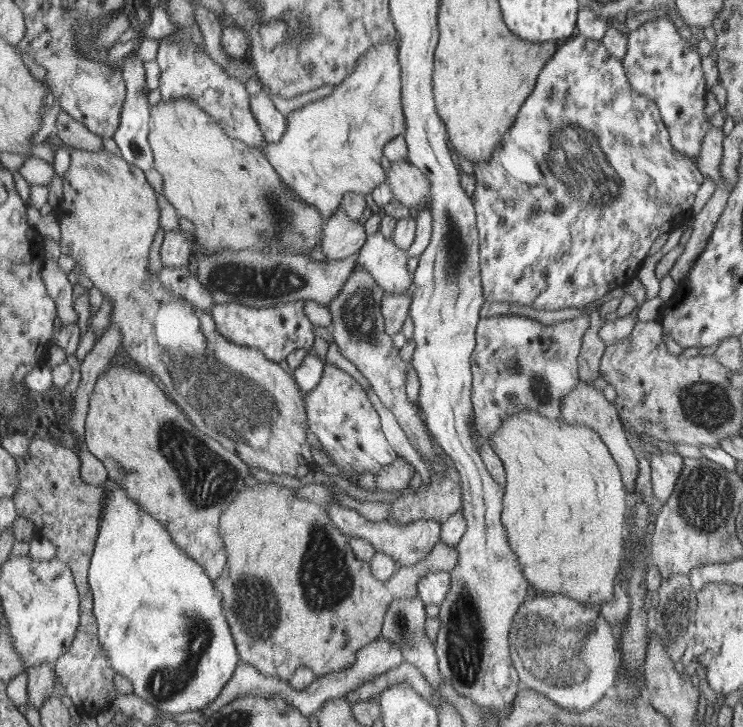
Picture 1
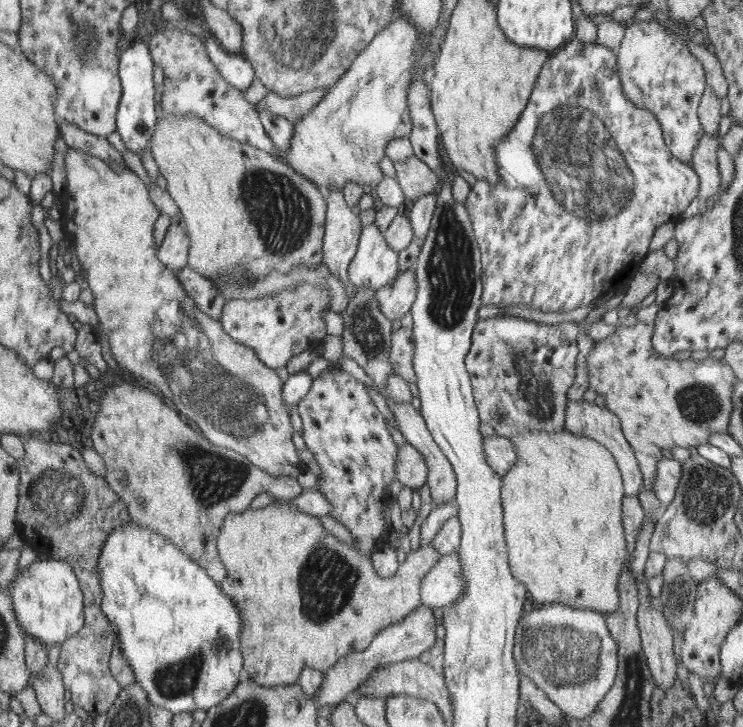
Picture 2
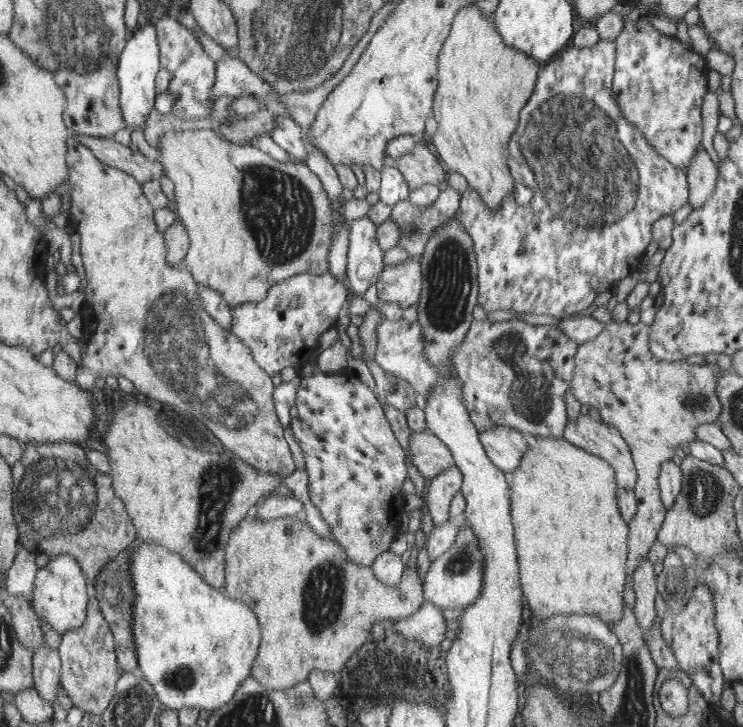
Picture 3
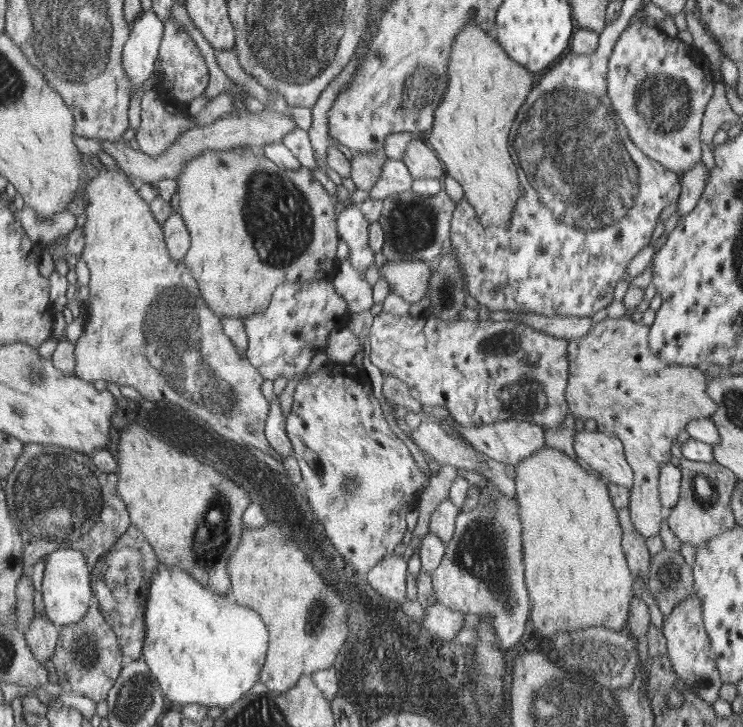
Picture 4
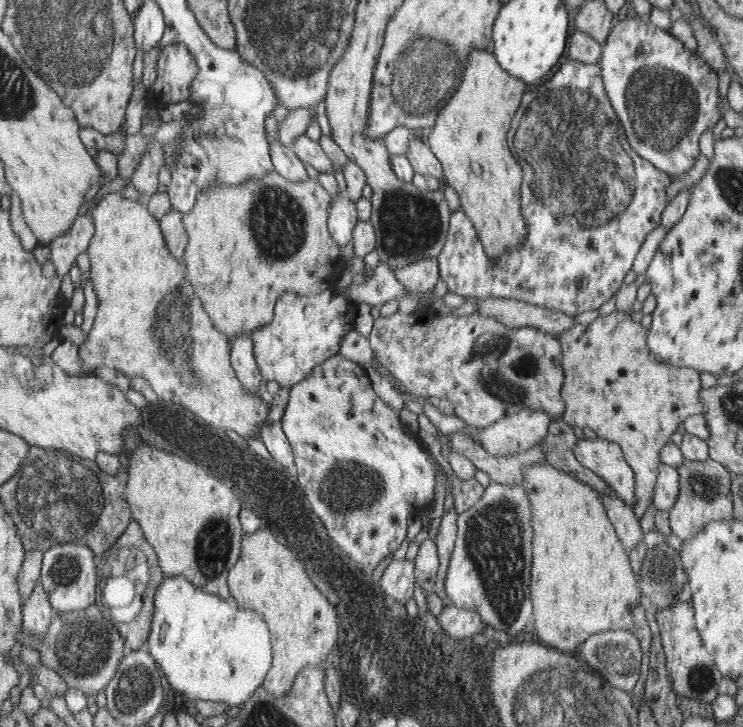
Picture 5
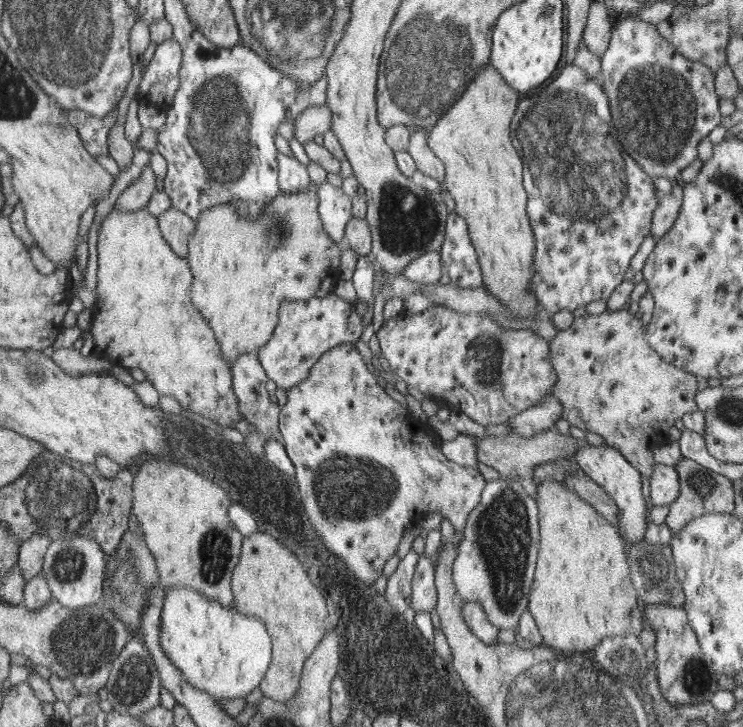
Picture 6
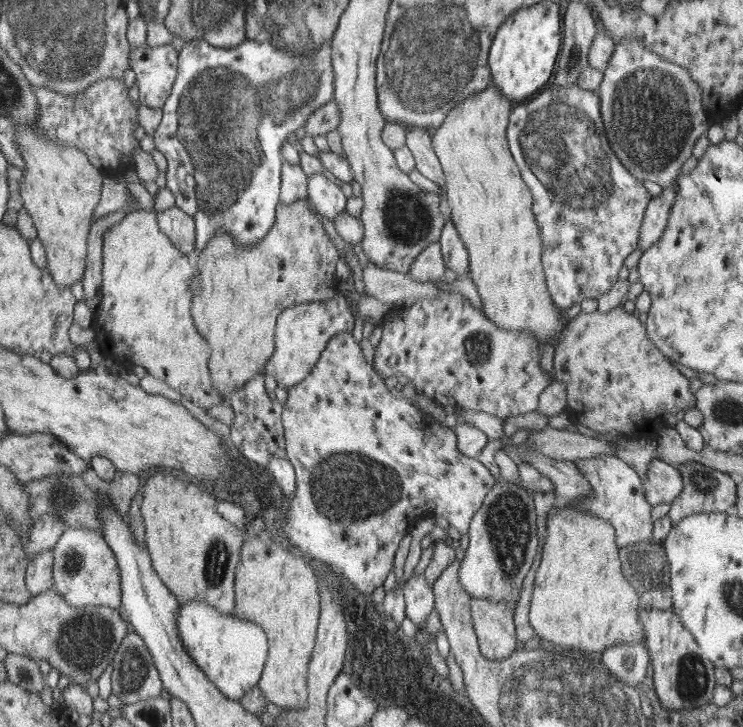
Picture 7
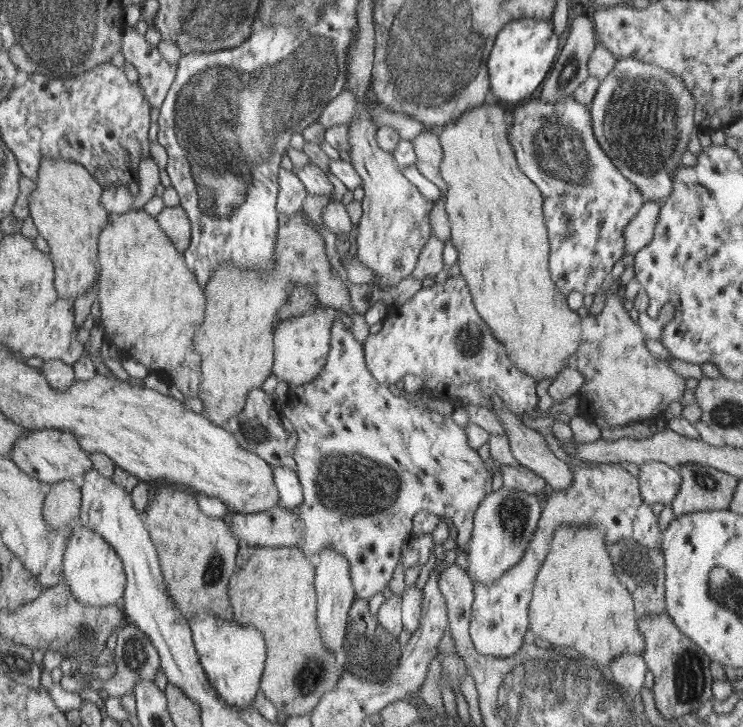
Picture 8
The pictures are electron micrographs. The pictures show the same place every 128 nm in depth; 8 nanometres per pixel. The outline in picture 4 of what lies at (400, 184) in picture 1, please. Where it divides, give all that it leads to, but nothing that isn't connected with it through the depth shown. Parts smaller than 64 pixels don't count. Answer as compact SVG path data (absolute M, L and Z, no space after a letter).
M411 139L402 156L412 179L437 180L445 175L443 164L424 139Z

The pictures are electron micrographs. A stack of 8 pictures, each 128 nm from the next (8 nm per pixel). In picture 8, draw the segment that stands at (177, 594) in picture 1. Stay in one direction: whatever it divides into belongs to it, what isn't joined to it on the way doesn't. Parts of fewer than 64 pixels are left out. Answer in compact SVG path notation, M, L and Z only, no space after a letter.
M203 612L193 615L188 624L208 683L228 705L239 710L251 707L260 688L260 676L264 670L264 659L267 658L267 646L261 632L249 626L239 626L235 620L224 621Z

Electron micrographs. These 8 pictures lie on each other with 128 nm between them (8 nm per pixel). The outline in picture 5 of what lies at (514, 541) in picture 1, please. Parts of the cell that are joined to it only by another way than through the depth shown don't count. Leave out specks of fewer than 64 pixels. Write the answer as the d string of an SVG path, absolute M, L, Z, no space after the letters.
M537 461L531 463L522 470L521 486L531 501L531 523L533 528L533 562L531 568L531 593L532 601L535 605L533 611L532 628L535 630L537 638L545 645L549 645L555 649L566 653L572 653L588 636L603 631L612 631L615 629L631 630L633 619L631 619L631 611L635 605L639 603L640 590L633 576L631 567L629 567L628 554L625 553L619 539L616 537L614 528L608 519L604 504L601 502L598 492L589 485L582 483L579 479L564 473L563 471L553 468L547 461Z

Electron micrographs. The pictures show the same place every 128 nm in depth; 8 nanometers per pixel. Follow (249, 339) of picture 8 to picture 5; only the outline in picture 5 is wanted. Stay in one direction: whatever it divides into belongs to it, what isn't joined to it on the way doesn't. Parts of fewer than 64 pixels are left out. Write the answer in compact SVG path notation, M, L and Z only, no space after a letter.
M275 170L260 179L249 179L238 185L215 183L196 196L191 210L183 213L188 235L182 262L186 277L193 286L205 312L228 342L237 336L250 337L255 330L273 320L273 300L285 292L295 295L317 295L327 289L327 280L333 274L333 260L339 258L339 248L333 240L325 220L332 202L331 196L315 179L288 181Z

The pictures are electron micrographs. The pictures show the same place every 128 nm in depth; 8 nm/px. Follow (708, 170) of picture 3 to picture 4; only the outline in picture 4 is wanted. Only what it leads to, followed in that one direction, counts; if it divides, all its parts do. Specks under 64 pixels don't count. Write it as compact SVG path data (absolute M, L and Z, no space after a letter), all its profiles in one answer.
M701 160L682 173L680 179L681 192L675 204L679 216L693 210L704 189L707 177L708 170Z

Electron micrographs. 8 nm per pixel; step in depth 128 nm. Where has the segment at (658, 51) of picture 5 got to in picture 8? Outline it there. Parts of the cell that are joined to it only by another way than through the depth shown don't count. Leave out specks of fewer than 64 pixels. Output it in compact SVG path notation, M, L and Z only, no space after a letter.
M633 57L615 61L605 79L599 83L592 101L587 106L593 136L610 158L613 166L642 194L645 201L661 202L672 191L671 177L680 166L681 155L687 150L689 137L695 134L694 98L664 68L643 63Z

